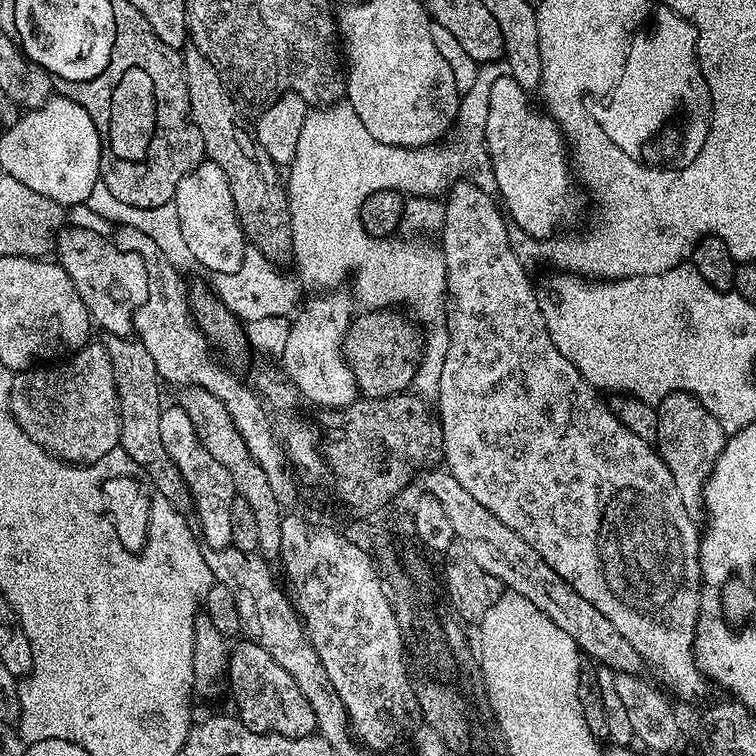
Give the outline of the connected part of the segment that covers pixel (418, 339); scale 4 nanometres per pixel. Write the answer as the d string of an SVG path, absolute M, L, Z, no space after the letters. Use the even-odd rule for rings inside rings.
M364 310L361 313L344 335L344 357L354 374L357 393L369 400L407 393L413 387L424 353L425 333L421 325L400 310Z

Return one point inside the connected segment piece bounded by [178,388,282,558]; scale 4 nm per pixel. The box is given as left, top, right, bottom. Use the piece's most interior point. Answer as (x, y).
(215, 429)

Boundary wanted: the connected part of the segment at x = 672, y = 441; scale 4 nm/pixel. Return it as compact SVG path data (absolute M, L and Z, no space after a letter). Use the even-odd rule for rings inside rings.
M672 392L661 400L656 408L656 438L654 447L659 452L662 462L678 486L678 495L682 497L682 506L694 518L699 517L704 502L704 487L724 449L726 434L710 414L690 392Z

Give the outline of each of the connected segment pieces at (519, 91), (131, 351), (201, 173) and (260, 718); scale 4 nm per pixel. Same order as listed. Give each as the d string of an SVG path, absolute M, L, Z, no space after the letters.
M512 76L497 79L491 87L485 142L492 140L492 149L488 152L490 158L496 156L495 191L510 213L511 223L533 240L546 240L567 229L564 227L568 219L576 212L577 185L563 132L547 111L532 105L528 96L531 96L529 89L518 86Z
M109 335L106 347L110 354L110 362L114 366L114 382L118 390L118 406L120 407L120 442L119 447L130 454L133 465L148 475L148 480L164 495L163 503L185 514L193 511L192 495L188 492L182 474L166 454L166 445L162 443L158 418L162 401L160 388L162 381L158 370L154 366L154 358L150 358L146 346L140 344L139 339L126 336Z
M205 159L193 172L181 178L176 187L174 203L186 247L201 269L209 268L209 273L212 274L230 274L238 270L238 266L242 266L246 251L244 232L234 210L230 182L226 182L226 174L222 174L213 160Z
M243 642L231 649L228 657L226 684L232 687L232 700L236 703L235 715L250 730L258 734L285 736L286 738L302 738L316 732L314 710L310 710L310 702L306 702L306 694L298 690L298 682L262 650L262 646L251 642Z

